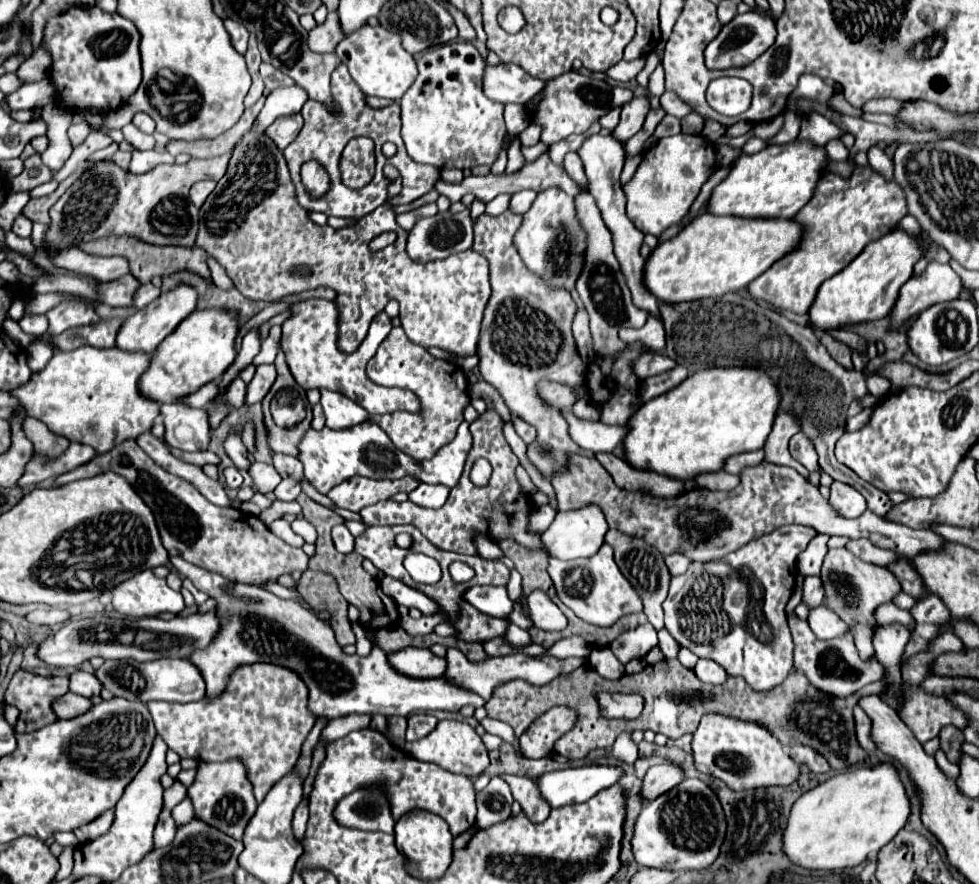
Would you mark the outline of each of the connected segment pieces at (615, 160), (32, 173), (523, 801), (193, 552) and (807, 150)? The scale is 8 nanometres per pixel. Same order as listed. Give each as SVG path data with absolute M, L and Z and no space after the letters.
M592 134L588 136L580 150L578 156L584 162L584 170L586 170L586 178L588 178L588 190L594 196L600 212L602 212L602 220L606 224L606 228L612 234L612 242L614 242L614 256L620 264L620 270L626 278L626 284L632 292L632 300L634 306L638 306L640 310L646 310L650 316L658 318L658 300L654 298L654 294L648 292L648 288L644 286L644 258L640 256L640 246L642 246L642 238L644 234L640 234L640 230L636 230L630 222L630 218L626 218L626 198L622 194L622 184L620 184L620 172L626 160L624 148L618 140L614 140L610 134L608 136L600 136L600 134Z
M32 154L26 162L24 162L24 170L22 174L18 174L16 178L10 180L10 190L12 192L20 192L20 190L26 190L30 192L34 186L38 184L44 184L52 178L52 172L42 164L40 160L40 154Z
M500 774L502 780L508 782L510 792L514 796L514 800L520 802L522 810L528 814L528 818L532 822L544 822L550 814L550 804L542 798L538 786L530 780L530 778L522 778L522 776L512 776L512 774Z
M126 440L114 446L114 450L98 454L90 462L78 466L76 470L58 476L56 486L90 478L106 470L122 474L144 498L144 502L152 508L164 548L168 550L170 556L176 550L180 558L196 566L218 572L242 584L254 584L258 588L264 588L266 582L276 582L282 574L292 574L294 570L308 568L310 558L304 554L302 548L288 546L286 542L276 538L266 528L266 524L256 516L248 516L232 508L214 506L198 492L194 484L166 472L148 454L144 454L144 450L136 444L136 440Z
M792 140L784 146L766 146L758 154L742 154L726 180L710 196L710 212L718 216L742 218L792 218L814 196L814 188L828 168L824 146L808 140Z

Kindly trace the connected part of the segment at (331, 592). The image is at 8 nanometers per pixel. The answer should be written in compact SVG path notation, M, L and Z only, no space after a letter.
M306 570L302 574L302 580L298 582L298 592L306 598L306 602L318 610L320 604L330 612L330 626L336 632L336 640L340 646L354 644L356 636L352 632L352 626L346 618L346 608L344 608L344 596L338 590L338 584L332 574L324 572L314 572Z

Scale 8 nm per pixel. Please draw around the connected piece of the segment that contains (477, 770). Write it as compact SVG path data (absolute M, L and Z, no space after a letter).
M440 720L438 726L424 736L422 740L416 742L406 742L404 750L422 762L434 762L440 768L454 772L454 774L464 774L468 778L478 778L490 764L488 752L482 746L480 736L474 732L474 728L468 722L458 722L458 720Z

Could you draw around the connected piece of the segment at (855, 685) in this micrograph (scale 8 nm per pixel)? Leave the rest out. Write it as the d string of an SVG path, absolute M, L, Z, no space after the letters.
M796 614L788 616L788 624L790 624L790 632L794 634L794 668L802 670L804 676L818 686L818 690L826 690L828 694L838 694L838 696L848 696L854 694L854 690L860 690L862 686L870 684L870 682L878 682L884 680L886 670L884 666L876 660L876 656L872 656L870 660L862 660L858 656L858 650L854 646L854 640L850 634L834 638L834 640L818 640L814 636L814 632L810 630L806 620L800 620Z

